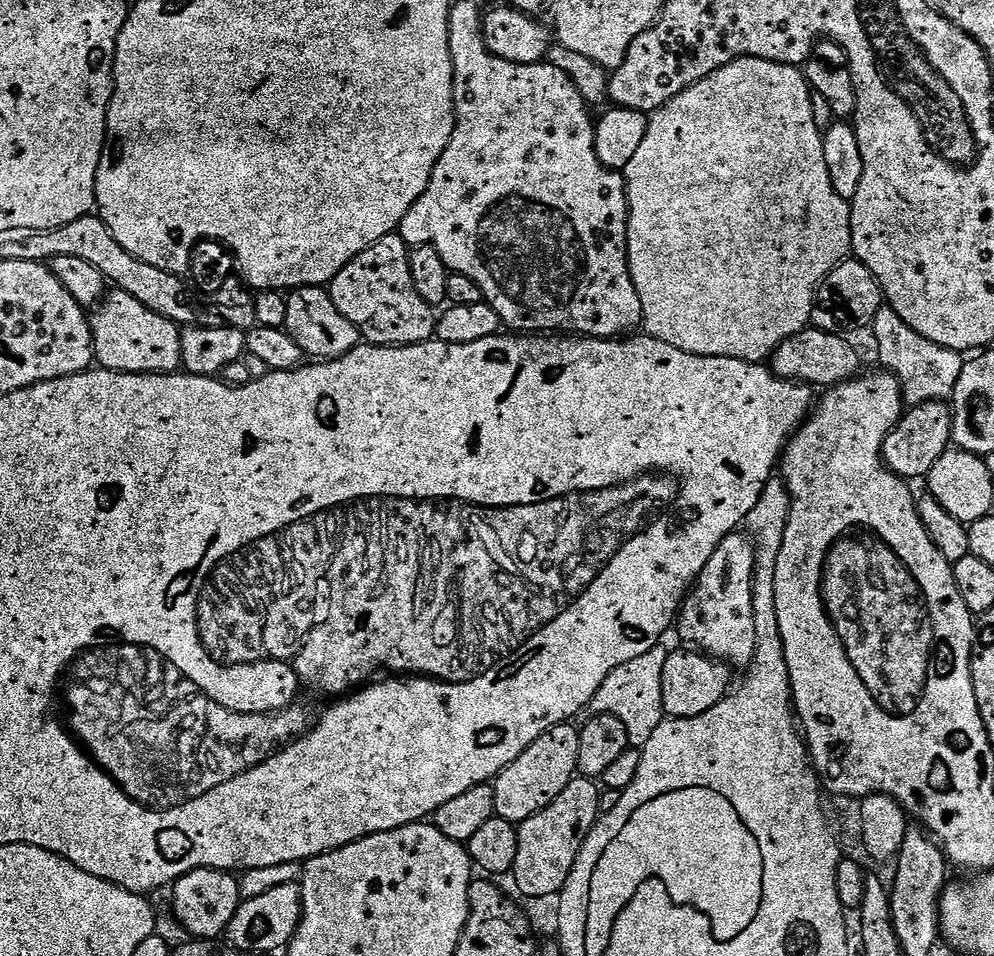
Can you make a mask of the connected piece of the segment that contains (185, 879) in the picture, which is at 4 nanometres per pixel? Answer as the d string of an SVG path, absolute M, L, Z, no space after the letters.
M195 868L171 885L172 912L188 931L187 935L202 940L215 940L228 931L240 905L240 882L231 871L222 868Z

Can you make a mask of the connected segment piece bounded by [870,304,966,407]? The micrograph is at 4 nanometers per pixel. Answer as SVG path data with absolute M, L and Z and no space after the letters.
M887 304L875 315L870 332L881 362L879 365L899 378L907 407L922 405L928 401L951 399L954 386L961 378L966 363L963 353L938 346L937 343L923 338L922 334L906 325L906 322L898 317L898 312Z

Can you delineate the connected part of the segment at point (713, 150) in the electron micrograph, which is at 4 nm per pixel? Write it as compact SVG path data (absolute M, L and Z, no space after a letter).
M742 56L714 70L714 74L702 78L648 116L646 138L642 138L642 146L638 146L634 158L622 170L628 195L628 265L634 290L642 298L642 328L647 335L690 354L738 358L758 364L767 361L786 338L794 338L794 334L813 323L820 285L843 260L849 259L852 250L852 206L838 198L834 186L830 186L826 154L822 154L824 134L814 126L813 95L797 65Z

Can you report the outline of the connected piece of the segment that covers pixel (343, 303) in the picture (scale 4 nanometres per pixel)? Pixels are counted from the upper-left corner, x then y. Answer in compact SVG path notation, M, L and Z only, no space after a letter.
M399 234L387 236L355 256L332 279L330 291L334 306L354 322L361 337L369 344L420 344L436 336L438 312L415 289L409 251L409 245Z

